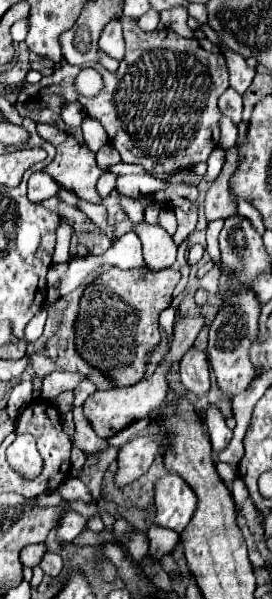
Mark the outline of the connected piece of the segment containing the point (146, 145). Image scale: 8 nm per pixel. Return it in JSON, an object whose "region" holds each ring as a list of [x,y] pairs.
{"region":[[[122,18],[120,22],[124,28],[126,56],[116,72],[108,72],[100,64],[94,66],[104,80],[102,90],[94,98],[82,100],[74,88],[74,80],[82,68],[62,62],[56,66],[52,76],[42,78],[34,86],[28,84],[18,96],[18,104],[42,98],[46,94],[58,94],[66,102],[80,100],[86,114],[102,122],[110,144],[120,152],[122,162],[140,164],[148,176],[164,182],[164,202],[158,204],[174,210],[178,230],[172,240],[176,246],[180,246],[198,222],[198,188],[172,184],[168,176],[206,162],[210,152],[218,146],[218,120],[222,116],[218,98],[230,86],[225,58],[208,38],[186,40],[171,29],[144,32],[138,28],[134,18]]]}

